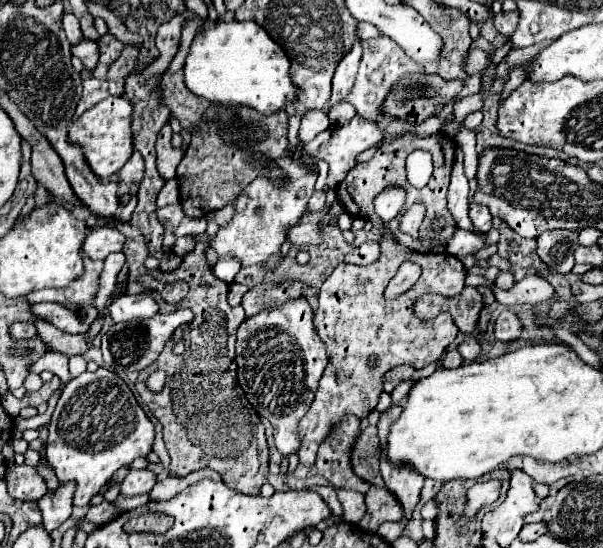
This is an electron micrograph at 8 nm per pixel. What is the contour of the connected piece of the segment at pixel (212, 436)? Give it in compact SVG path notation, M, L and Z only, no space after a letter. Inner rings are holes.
M195 239L195 251L187 253L183 265L175 271L175 277L189 283L189 293L181 303L168 304L159 292L152 292L161 313L175 311L179 305L187 305L195 313L185 353L175 355L173 345L167 345L159 359L139 373L135 387L143 403L163 425L165 445L171 455L171 473L183 477L191 471L209 467L219 471L227 487L239 493L259 495L261 485L267 481L269 449L263 423L237 381L235 365L235 333L245 319L245 311L241 305L231 307L227 303L229 285L213 275L205 251L207 243ZM153 371L167 373L165 387L159 393L149 391L147 387L147 379Z

